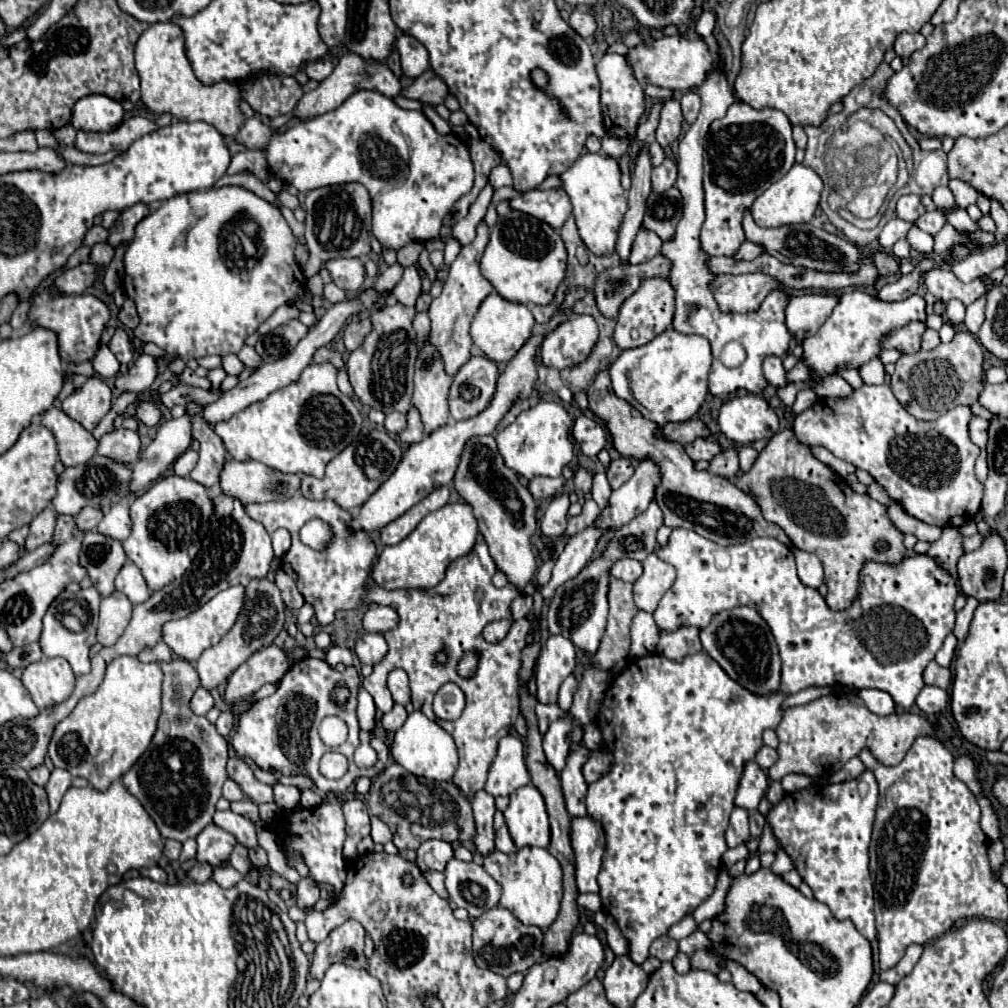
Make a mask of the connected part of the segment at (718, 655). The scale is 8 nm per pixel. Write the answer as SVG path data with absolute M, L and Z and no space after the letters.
M737 606L733 610L725 610L713 618L713 622L701 630L701 640L705 652L731 676L737 684L747 688L749 692L757 696L767 696L773 692L779 692L781 682L781 658L775 644L775 638L759 618L755 610L749 606Z

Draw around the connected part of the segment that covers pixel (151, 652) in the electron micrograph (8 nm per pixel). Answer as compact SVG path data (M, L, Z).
M159 642L153 648L139 652L137 658L141 662L167 662L167 660L171 660L171 648L165 642Z

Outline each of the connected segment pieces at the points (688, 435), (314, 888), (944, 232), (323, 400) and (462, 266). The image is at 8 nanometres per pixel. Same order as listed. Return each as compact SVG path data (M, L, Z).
M691 418L687 422L679 422L679 424L665 424L661 428L663 436L669 440L675 440L679 444L687 444L693 442L697 438L709 438L711 430L697 418Z
M305 876L297 884L297 906L303 910L307 906L315 906L319 900L319 886L313 880L313 876Z
M947 223L934 237L933 252L940 255L956 244L972 244L975 247L980 247L982 245L978 241L967 238L962 232Z
M331 362L309 364L297 382L291 382L289 386L269 394L265 400L247 406L239 414L233 414L231 420L215 424L213 430L223 440L227 452L235 460L241 460L241 462L257 460L279 472L287 472L287 474L303 472L303 474L311 474L315 478L323 478L327 462L331 458L335 458L335 454L339 454L347 444L351 444L357 438L357 434L361 430L361 422L363 422L359 404L339 392L335 378L337 378L337 368Z
M481 220L477 226L477 238L471 244L461 246L459 256L451 264L451 270L449 270L447 282L443 284L441 296L435 298L429 306L431 340L435 342L435 346L439 346L439 354L443 354L447 374L451 374L451 376L455 376L455 370L459 370L459 366L463 366L463 362L467 362L467 358L471 358L471 346L473 346L473 338L469 336L471 318L475 316L483 298L487 298L487 294L493 292L491 282L487 278L483 278L479 272L479 258L483 256L487 242L489 242L489 226L485 224L485 220Z

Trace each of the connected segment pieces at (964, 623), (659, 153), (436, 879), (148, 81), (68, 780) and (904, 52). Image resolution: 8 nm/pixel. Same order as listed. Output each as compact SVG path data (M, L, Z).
M967 596L967 604L957 612L957 632L955 632L955 636L959 640L963 640L967 636L967 630L969 630L969 624L971 624L971 618L973 618L973 612L975 612L977 604L979 602L975 598Z
M651 138L649 142L647 142L647 146L649 146L649 156L651 156L651 164L653 166L659 166L661 162L663 162L663 158L665 158L665 154L663 154L663 148L655 142L655 138Z
M435 872L435 874L423 874L425 878L427 878L427 882L431 884L431 888L441 896L441 898L445 898L445 900L449 900L449 894L447 894L447 890L445 890L445 886L443 886L443 874L441 872Z
M155 22L135 42L135 68L141 80L141 102L155 114L169 112L177 120L211 122L223 136L235 136L243 114L239 110L241 92L235 82L203 86L187 62L183 50L183 32L173 22Z
M55 768L55 770L51 772L49 782L45 784L45 790L47 790L47 794L49 794L51 814L55 814L55 810L59 808L59 802L61 802L63 794L69 790L69 786L82 788L87 785L88 781L86 779L81 777L74 778L69 772L67 772L67 770L63 770L63 768Z
M903 32L897 36L895 40L895 52L899 58L907 58L911 56L915 50L921 50L925 46L925 36L923 34L909 34L909 32Z

